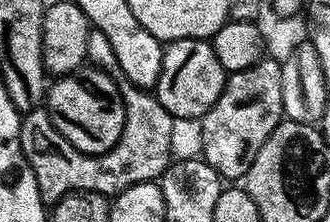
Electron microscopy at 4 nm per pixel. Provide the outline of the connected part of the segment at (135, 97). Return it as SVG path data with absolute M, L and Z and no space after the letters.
M89 28L86 39L88 52L87 64L102 70L118 87L124 100L124 130L118 143L108 153L98 157L85 156L73 148L54 127L47 110L34 107L27 110L20 122L20 146L24 158L34 171L35 181L40 188L40 198L45 203L55 203L69 193L102 193L115 195L123 189L134 187L138 183L156 181L164 176L172 157L172 125L174 118L168 114L166 107L157 101L147 89L140 89L118 67L114 47L102 31Z

